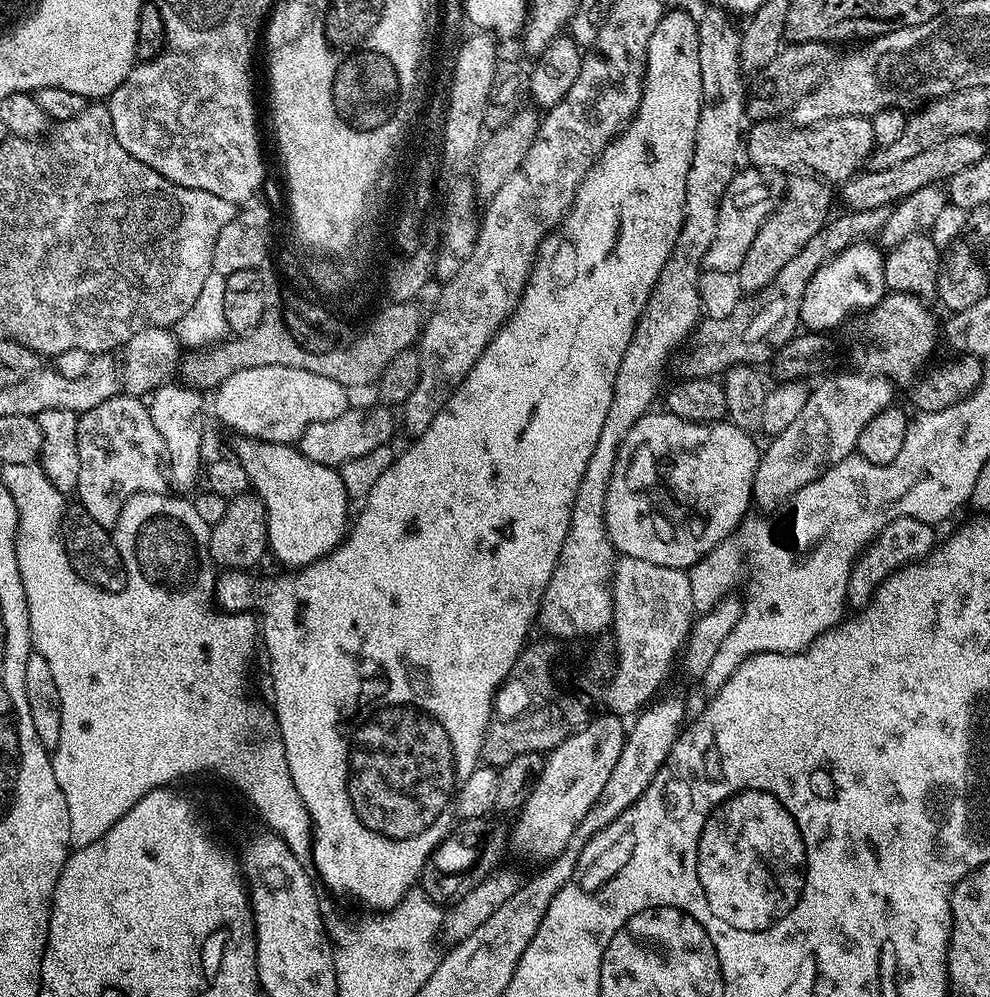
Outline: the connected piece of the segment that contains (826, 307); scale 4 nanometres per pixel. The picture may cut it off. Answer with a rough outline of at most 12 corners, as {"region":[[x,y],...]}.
{"region":[[846,246],[810,278],[809,333],[831,333],[884,299],[885,253]]}

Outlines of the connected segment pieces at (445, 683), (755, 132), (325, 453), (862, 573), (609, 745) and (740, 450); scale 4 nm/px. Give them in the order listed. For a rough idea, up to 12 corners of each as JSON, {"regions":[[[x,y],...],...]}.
{"regions":[[[697,21],[342,543],[252,584],[336,896],[454,828],[682,230]],[[866,116],[746,132],[747,163],[803,170],[832,186],[861,171],[876,139]],[[388,406],[349,407],[314,422],[298,447],[336,468],[389,443]],[[914,516],[892,520],[852,565],[847,607],[863,610],[878,585],[938,543]],[[597,715],[547,753],[511,847],[554,859],[606,786],[626,735]],[[648,412],[604,525],[685,570],[749,515],[761,449],[727,422]]]}

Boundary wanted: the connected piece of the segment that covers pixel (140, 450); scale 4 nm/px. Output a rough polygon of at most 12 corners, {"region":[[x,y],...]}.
{"region":[[125,392],[81,413],[77,501],[113,527],[165,493],[162,436]]}

